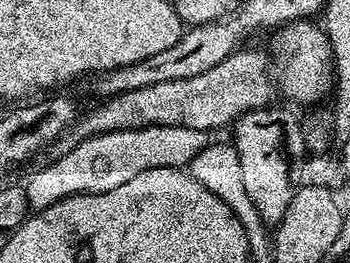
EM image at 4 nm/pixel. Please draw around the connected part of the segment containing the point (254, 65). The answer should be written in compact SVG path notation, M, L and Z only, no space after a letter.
M239 48L229 54L215 68L207 68L199 76L183 80L167 80L147 88L106 97L94 110L80 115L71 127L72 141L82 142L96 134L130 130L140 126L182 126L212 132L220 126L232 127L233 123L249 110L263 110L275 96L275 82L266 55L257 50Z

